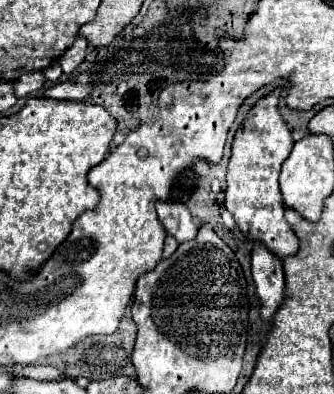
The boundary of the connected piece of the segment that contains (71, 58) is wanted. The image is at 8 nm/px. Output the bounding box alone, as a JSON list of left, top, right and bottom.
[58,35,88,73]

